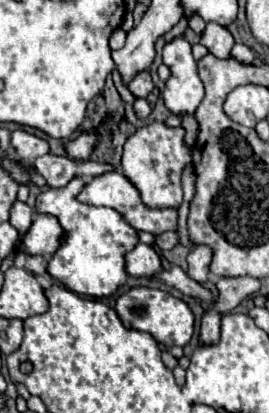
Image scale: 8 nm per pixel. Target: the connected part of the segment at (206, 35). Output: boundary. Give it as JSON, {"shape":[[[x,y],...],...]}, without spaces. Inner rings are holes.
{"shape":[[[210,22],[200,36],[200,44],[204,44],[216,58],[228,58],[234,46],[234,38],[228,32],[228,28]]]}

